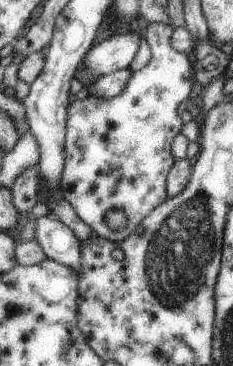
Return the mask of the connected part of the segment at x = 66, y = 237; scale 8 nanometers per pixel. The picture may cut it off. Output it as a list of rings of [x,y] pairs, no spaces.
[[[48,216],[38,218],[35,224],[35,238],[44,249],[45,255],[78,273],[83,262],[81,242],[74,232],[63,222]]]

